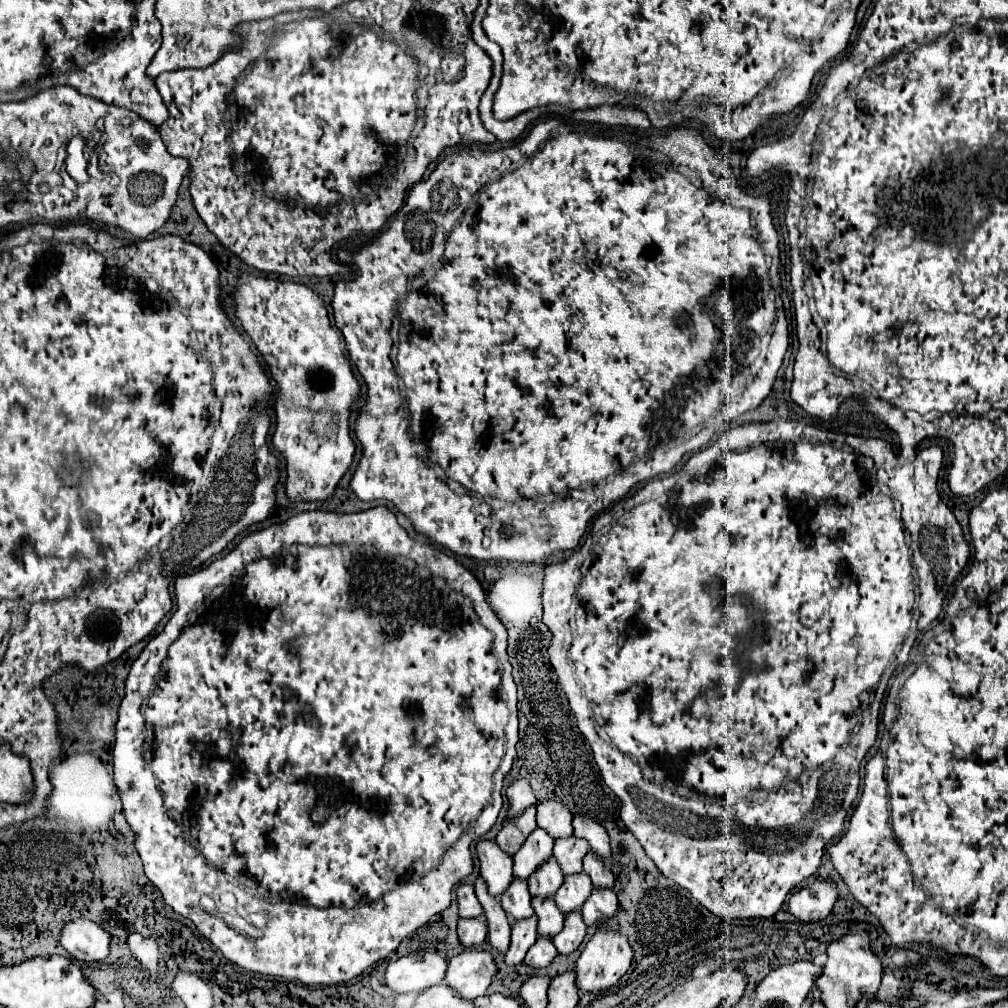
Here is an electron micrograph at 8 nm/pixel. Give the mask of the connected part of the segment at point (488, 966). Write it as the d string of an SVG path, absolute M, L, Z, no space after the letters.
M467 948L451 958L445 982L459 996L475 1000L487 994L487 988L495 972L497 972L497 964L489 950Z

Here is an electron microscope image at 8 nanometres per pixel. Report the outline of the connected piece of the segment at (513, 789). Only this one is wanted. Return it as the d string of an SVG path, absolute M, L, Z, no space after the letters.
M517 778L511 782L511 786L507 788L507 800L511 804L509 816L517 816L523 808L537 804L535 792L533 792L533 788L529 788L529 782L525 778Z

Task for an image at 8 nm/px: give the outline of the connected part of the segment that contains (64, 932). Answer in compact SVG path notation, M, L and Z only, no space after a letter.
M87 918L69 920L61 928L61 946L83 962L99 962L109 954L109 934Z

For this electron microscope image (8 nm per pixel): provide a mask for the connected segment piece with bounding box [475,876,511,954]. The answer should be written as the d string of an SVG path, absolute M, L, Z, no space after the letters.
M481 876L475 880L475 894L483 906L485 918L487 918L487 926L489 926L489 942L493 948L497 948L499 952L507 952L509 948L509 920L505 916L505 910L501 908L499 900L495 896L489 896L487 888L485 888L485 880L481 880Z

